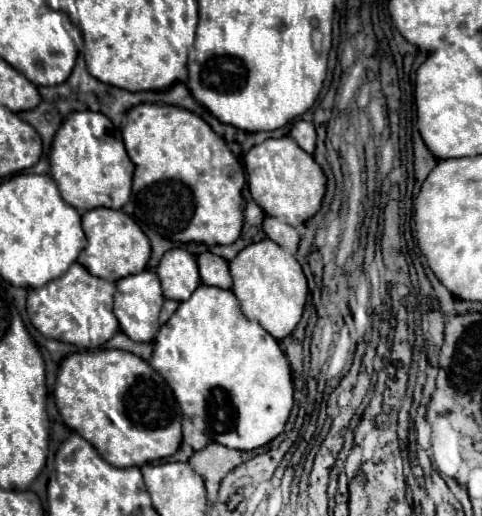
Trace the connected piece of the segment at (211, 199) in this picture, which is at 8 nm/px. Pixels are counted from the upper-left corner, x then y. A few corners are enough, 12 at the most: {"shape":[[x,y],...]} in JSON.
{"shape":[[141,103],[121,129],[135,219],[231,245],[245,171],[199,115]]}

